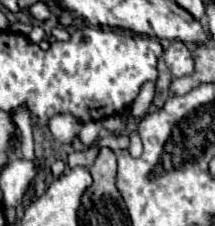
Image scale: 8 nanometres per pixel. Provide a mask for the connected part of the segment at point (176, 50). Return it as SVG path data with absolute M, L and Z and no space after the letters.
M174 40L164 50L164 62L174 76L186 76L186 74L194 72L194 60L192 60L192 54L184 42Z

